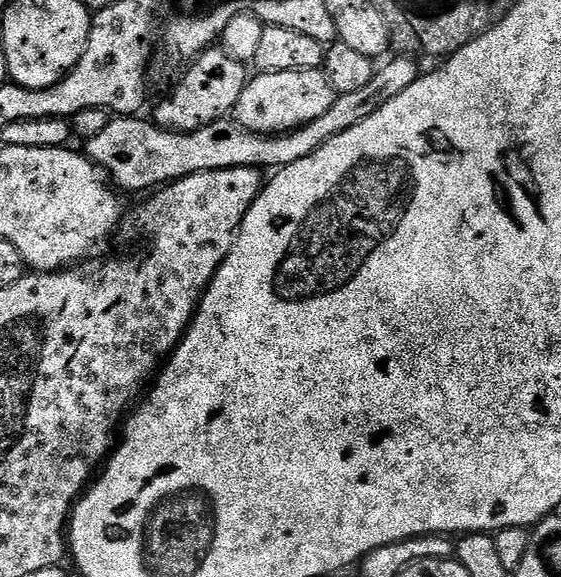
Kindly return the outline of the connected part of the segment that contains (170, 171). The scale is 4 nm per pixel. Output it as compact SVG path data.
M400 54L395 58L397 60L392 60L389 64L381 63L374 78L370 78L365 88L337 96L334 106L330 106L330 110L326 110L322 118L314 118L314 122L306 122L302 127L293 128L290 132L262 136L259 132L246 130L232 118L210 122L210 126L202 126L202 130L193 132L167 132L151 119L140 120L144 118L121 116L109 119L106 130L102 130L98 138L87 141L86 155L99 168L104 169L117 189L125 193L147 193L165 184L171 184L173 180L181 180L190 174L202 174L210 170L279 170L294 162L302 162L302 158L310 158L310 154L314 154L314 150L322 150L322 146L326 146L330 138L338 138L338 134L346 134L350 126L366 122L366 118L382 110L382 106L386 106L390 98L398 98L398 94L402 94L406 86L420 79L422 68L412 61L411 55Z

